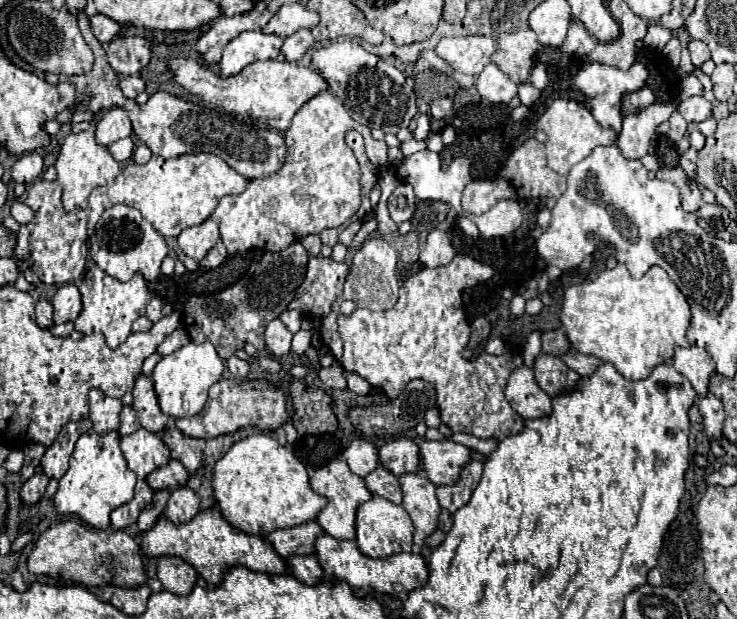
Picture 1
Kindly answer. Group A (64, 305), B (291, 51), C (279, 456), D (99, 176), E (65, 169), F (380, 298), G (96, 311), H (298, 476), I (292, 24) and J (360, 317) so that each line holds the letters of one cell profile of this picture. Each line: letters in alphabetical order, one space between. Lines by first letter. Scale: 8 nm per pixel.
A
B
C H
D E
F
G
I
J

